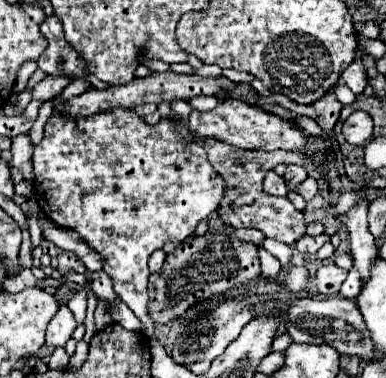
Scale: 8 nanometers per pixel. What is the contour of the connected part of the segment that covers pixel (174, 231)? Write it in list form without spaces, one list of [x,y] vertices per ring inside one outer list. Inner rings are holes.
[[[62,100],[54,102],[54,112],[44,126],[44,138],[34,148],[34,198],[42,212],[62,228],[76,230],[82,240],[104,260],[104,272],[112,278],[118,298],[144,322],[146,334],[152,336],[154,322],[148,316],[148,256],[162,248],[164,242],[182,242],[194,234],[196,224],[208,218],[220,204],[224,182],[214,174],[202,144],[182,144],[168,120],[150,126],[132,110],[116,108],[88,118],[60,118]]]

